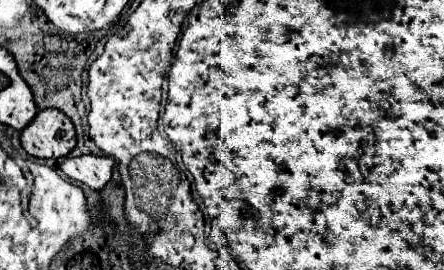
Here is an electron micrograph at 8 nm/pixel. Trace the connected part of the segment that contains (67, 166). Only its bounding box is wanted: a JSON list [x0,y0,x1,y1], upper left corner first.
[60,154,114,190]

